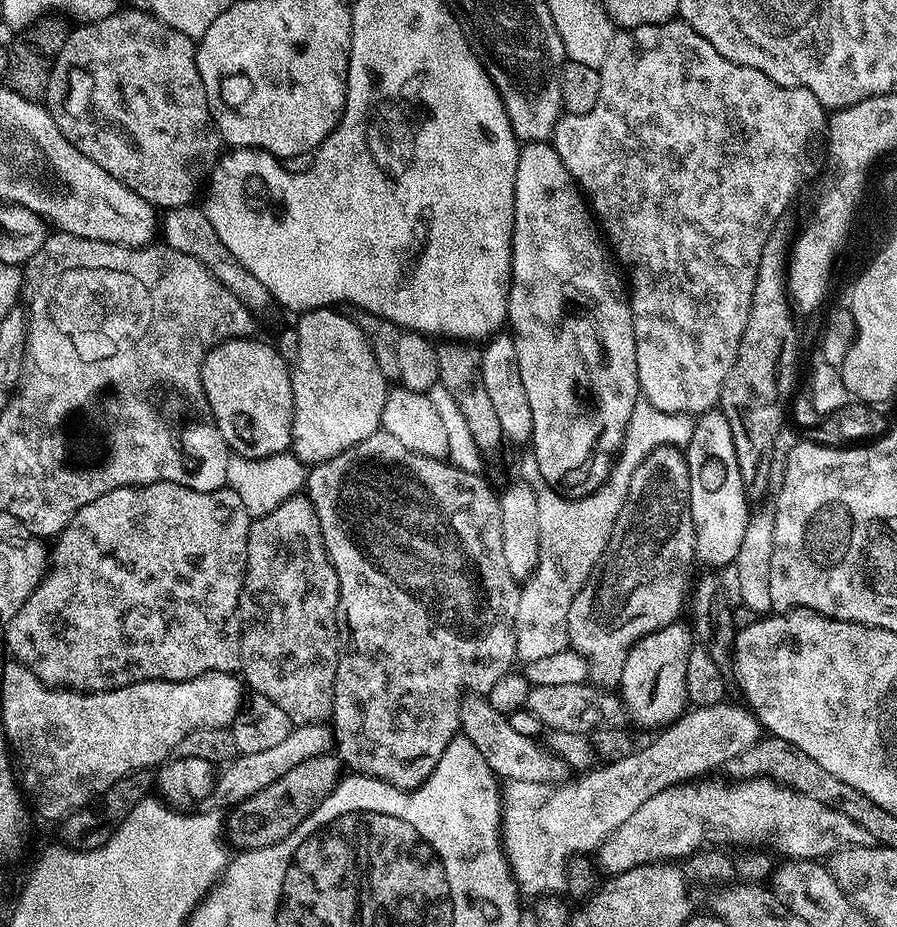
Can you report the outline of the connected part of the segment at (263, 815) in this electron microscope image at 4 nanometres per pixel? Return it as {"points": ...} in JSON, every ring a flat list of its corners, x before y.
{"points":[[325,754,306,758,306,762,298,762,294,770,286,770,282,778,278,778,270,786,245,801,228,822,226,832,241,849,265,848,271,844,282,842,289,836,309,814,329,796,342,779,342,761,335,754]]}

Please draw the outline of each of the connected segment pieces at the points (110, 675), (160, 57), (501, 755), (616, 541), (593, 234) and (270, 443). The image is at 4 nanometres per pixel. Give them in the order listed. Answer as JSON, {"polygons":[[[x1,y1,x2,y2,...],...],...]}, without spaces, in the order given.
{"polygons":[[[154,482,140,487,110,490,102,498,82,506,69,524,55,537,50,548,48,571,40,585,22,602,22,610,7,621,4,640,12,651,11,659,26,666,49,688,70,688,73,692,105,692,143,680,194,680,207,672,240,672,240,595,244,589,246,570,246,542,253,517,249,516,242,498,228,487,213,492,190,490,174,482]],[[128,8,112,12,106,18,96,20,93,24,80,24,76,26,69,36,63,37,64,45,56,56,56,62,52,65,52,84,68,84,68,93,64,96,64,101,60,104,60,112,56,116,56,125,62,130,62,134,90,162,98,162,106,174,110,174,118,182,130,186,134,194,146,198,146,202,160,210,169,208,182,208,193,203,196,191,201,191,206,177,215,168,218,157,222,152,222,141,219,132,216,131,215,124,210,122,208,114,208,99,206,90,202,86,202,78,198,74,198,62,196,61,196,44,193,37,182,34,178,30,168,28,152,15,151,11,143,10,139,12,136,8]],[[487,702,481,704,461,703,460,706,460,732,470,738,470,742,474,742,474,746,478,750,478,754,482,754,482,758,486,758,486,766,490,766,490,770,501,781,507,782,538,782,539,784,555,784,565,779,565,765,559,760,553,758,552,754,546,751,541,745,536,745,537,741,530,736,522,734,514,734,514,730,510,727,507,715,495,712]],[[658,446,646,456,646,462,642,462,642,466,638,466,638,470,634,470,634,474,630,478,628,493,626,494,626,502,622,502,622,510,615,513,614,530,610,534,610,542,606,546,604,557,592,569,592,575,588,577,587,582,582,586,582,590,574,598,574,602,570,604,570,614,568,615,568,643,571,651,577,652,588,663,588,680,595,687,601,690,615,689,622,678,622,666,626,666,626,658,631,648,643,636,654,636,658,630,677,623,681,619,680,611,683,608,685,611,686,601,690,596,690,581,693,579,692,564,694,565,695,560,696,531,694,530,692,515,690,514,690,502,688,501,688,462,685,453,681,449]],[[528,142,520,148,514,186,512,281,508,284,506,324,509,329,512,327,510,335,518,354,518,374,522,374,526,402,530,402,534,418,530,452,536,458,539,479,548,486,560,484,559,491,569,497,587,496,608,483,614,467,612,459,617,459,630,414,641,399,638,354,625,281,594,223,585,197,548,142]],[[245,338,243,340,224,340,218,348,212,348,210,354,206,356,202,364,202,390,206,394,206,402,214,414,214,422,218,426,222,438,228,443,229,449,235,455,246,458,247,460,264,460,268,456,278,456,287,453,292,447,292,419,294,418,294,394,292,393,292,374,289,361,281,358,279,351,268,344,260,348,256,338]]]}

